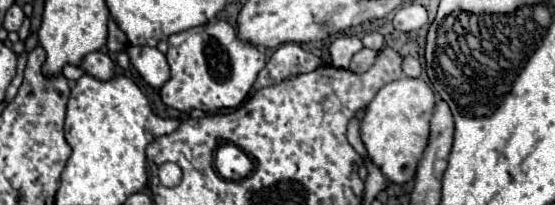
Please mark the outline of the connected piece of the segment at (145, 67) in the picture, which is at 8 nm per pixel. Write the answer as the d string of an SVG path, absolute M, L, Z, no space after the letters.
M131 46L129 58L131 58L131 64L137 68L137 72L143 76L143 80L153 88L161 88L171 78L167 58L157 48Z

